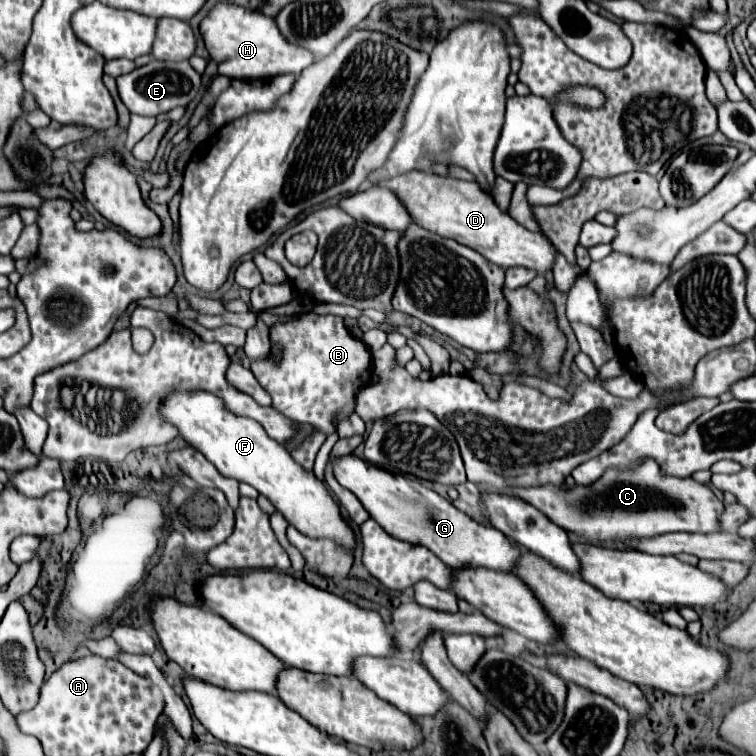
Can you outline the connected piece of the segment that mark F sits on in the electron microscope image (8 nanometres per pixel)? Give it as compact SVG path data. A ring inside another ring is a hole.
M201 390L171 392L159 406L159 414L179 430L179 436L187 444L199 448L223 476L247 482L257 488L259 494L267 496L299 532L313 538L331 538L339 544L347 544L351 550L355 548L355 536L339 516L337 502L325 484L321 484L313 472L293 462L289 452L277 440L271 440L259 422L229 412L219 396Z

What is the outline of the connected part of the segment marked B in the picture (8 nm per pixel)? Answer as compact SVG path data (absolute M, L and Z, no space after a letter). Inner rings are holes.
M313 312L303 314L301 318L285 324L275 324L271 328L271 342L277 340L283 344L283 360L279 364L271 362L271 356L267 356L261 362L251 364L251 372L255 374L257 382L263 390L269 392L273 400L273 408L287 416L293 422L305 422L315 428L321 428L323 432L333 432L333 416L339 414L339 420L345 418L355 410L355 398L361 388L369 384L371 378L371 354L363 342L357 342L349 330L343 324L343 318L339 316L317 316Z

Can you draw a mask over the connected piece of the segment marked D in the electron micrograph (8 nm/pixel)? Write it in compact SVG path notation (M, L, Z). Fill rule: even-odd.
M407 172L403 176L381 182L393 190L405 208L423 228L479 252L491 264L503 270L513 266L523 266L535 270L537 274L551 272L557 258L557 248L539 232L531 232L503 212L495 200L479 188L477 182L465 182L451 176L437 176L433 172Z

